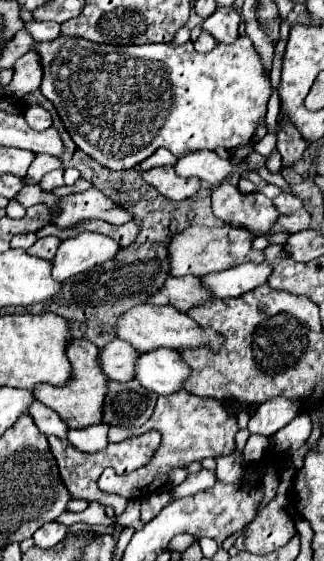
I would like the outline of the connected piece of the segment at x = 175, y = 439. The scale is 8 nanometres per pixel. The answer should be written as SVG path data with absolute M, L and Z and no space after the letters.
M178 391L176 395L158 397L152 417L140 425L140 427L110 427L108 433L109 442L117 443L122 439L146 433L150 429L156 429L162 433L162 445L158 447L152 461L128 475L118 475L114 469L104 469L104 473L98 479L98 487L104 493L116 493L126 499L136 499L142 495L156 493L162 485L168 483L168 477L178 467L188 467L194 461L202 461L206 457L218 457L218 455L230 455L236 449L234 435L238 433L238 421L236 415L232 415L222 403L206 397L196 397L188 391Z

